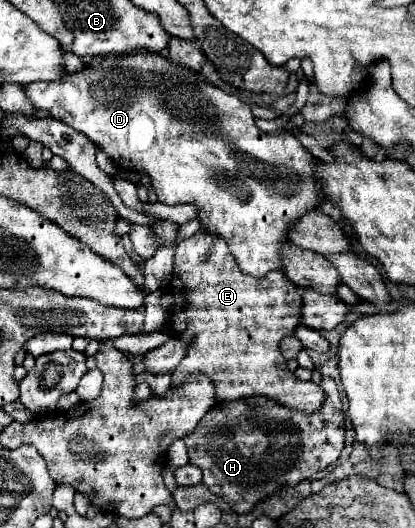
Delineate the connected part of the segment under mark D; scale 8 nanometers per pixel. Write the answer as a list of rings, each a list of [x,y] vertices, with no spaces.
[[[135,51],[135,53],[129,53],[125,57],[99,57],[99,61],[95,61],[93,65],[85,67],[83,71],[79,73],[71,73],[71,75],[65,75],[61,77],[59,81],[53,81],[53,83],[45,83],[45,81],[39,81],[39,83],[29,83],[23,87],[29,101],[33,103],[35,109],[43,109],[43,111],[49,111],[51,117],[63,121],[65,125],[73,127],[75,131],[81,131],[83,135],[87,135],[99,149],[103,149],[111,159],[113,163],[123,169],[123,171],[137,171],[137,173],[147,173],[153,181],[153,189],[157,193],[157,199],[165,205],[179,205],[179,203],[189,203],[189,205],[195,205],[199,207],[199,213],[197,213],[197,219],[201,223],[201,231],[207,231],[209,235],[217,235],[221,237],[229,249],[231,249],[231,255],[233,259],[237,261],[239,269],[245,273],[245,275],[253,275],[253,277],[263,277],[267,275],[269,271],[281,271],[281,247],[285,241],[289,241],[289,231],[293,227],[293,223],[297,219],[301,219],[307,211],[313,211],[317,209],[325,197],[323,197],[323,191],[319,191],[319,183],[315,181],[315,157],[295,139],[295,135],[287,129],[281,129],[281,131],[275,131],[275,133],[263,133],[257,129],[255,125],[255,119],[253,119],[253,113],[249,109],[249,105],[245,105],[239,97],[235,95],[229,95],[225,91],[221,91],[219,87],[213,87],[209,83],[203,83],[199,81],[197,73],[193,73],[191,69],[185,69],[185,67],[179,67],[179,65],[173,65],[171,61],[167,61],[165,57],[157,55],[157,53],[149,53],[149,51]]]

